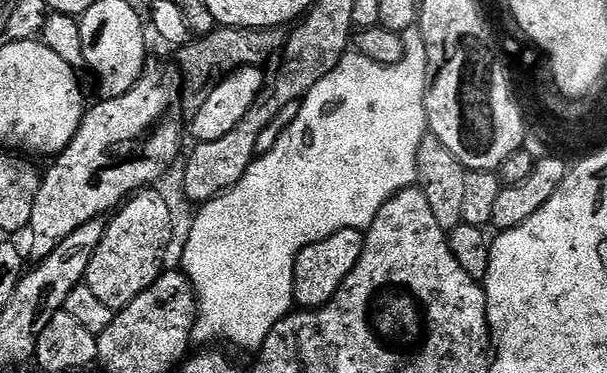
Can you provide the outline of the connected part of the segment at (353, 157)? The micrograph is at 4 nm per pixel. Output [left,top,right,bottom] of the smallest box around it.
[182,31,430,350]

